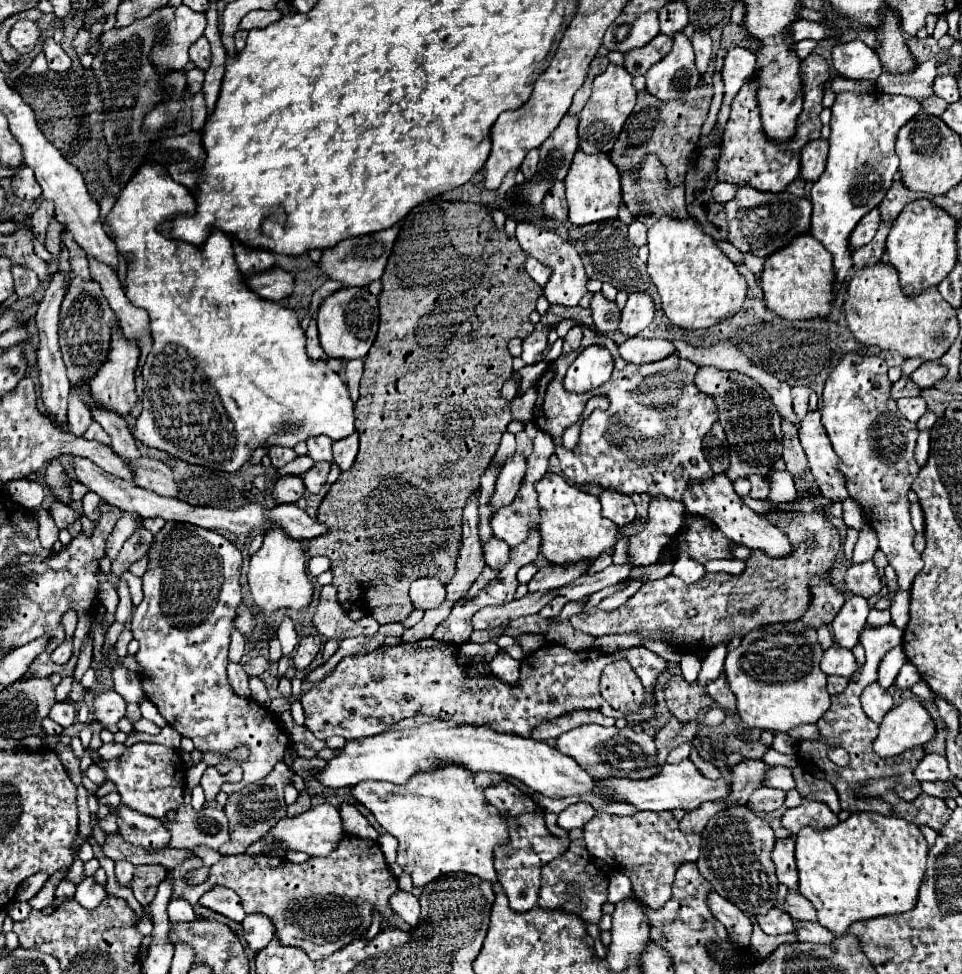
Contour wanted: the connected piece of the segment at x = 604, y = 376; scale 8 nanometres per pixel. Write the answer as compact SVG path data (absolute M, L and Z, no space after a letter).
M588 346L570 366L564 388L568 392L588 392L608 382L612 374L612 356L604 346Z

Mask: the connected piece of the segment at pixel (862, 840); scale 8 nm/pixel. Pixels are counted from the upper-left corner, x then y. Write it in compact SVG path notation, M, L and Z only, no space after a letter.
M858 812L852 814L846 822L836 824L834 828L802 828L796 840L796 862L800 872L798 892L814 904L814 908L818 910L818 922L832 934L842 936L858 920L870 920L886 914L902 914L916 906L928 854L928 844L916 824L896 816Z

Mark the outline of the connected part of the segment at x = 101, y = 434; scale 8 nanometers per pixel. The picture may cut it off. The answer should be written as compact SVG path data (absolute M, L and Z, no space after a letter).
M92 422L92 426L90 426L88 432L84 434L84 438L86 438L86 440L96 440L96 442L100 442L100 444L110 446L110 438L108 438L108 434L98 426L98 422Z

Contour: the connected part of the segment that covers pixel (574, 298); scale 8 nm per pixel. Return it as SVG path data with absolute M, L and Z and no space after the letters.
M518 222L516 238L518 238L524 252L528 252L530 256L534 256L536 260L540 260L542 264L546 264L554 270L552 278L544 286L546 300L550 304L576 306L580 302L580 298L586 294L586 270L584 270L580 254L574 250L574 246L570 242L566 242L564 238L560 238L554 230L534 224L534 222Z

